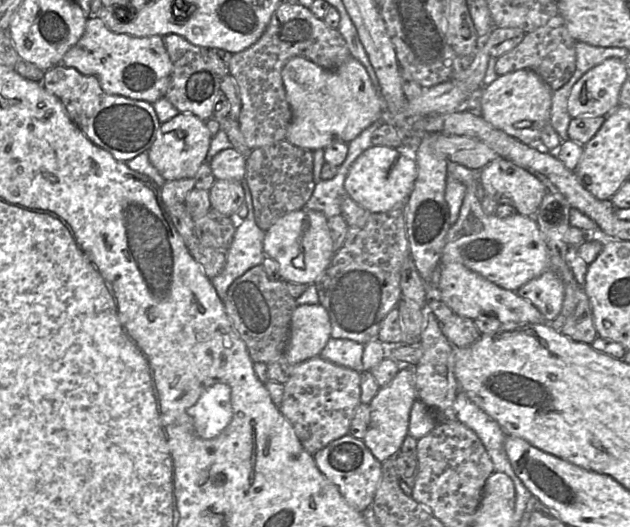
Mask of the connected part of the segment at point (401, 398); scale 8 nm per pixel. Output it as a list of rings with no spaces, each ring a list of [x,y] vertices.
[[[403,365],[394,379],[380,388],[369,403],[370,423],[362,440],[381,463],[400,452],[401,445],[408,435],[410,411],[416,399],[414,367]]]

